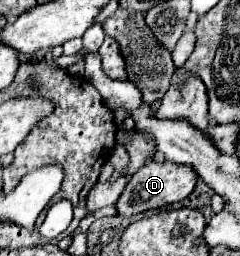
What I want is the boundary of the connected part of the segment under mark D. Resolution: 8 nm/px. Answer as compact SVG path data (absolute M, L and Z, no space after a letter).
M168 160L148 162L138 172L134 172L130 176L128 186L124 188L122 196L116 202L118 214L128 218L128 216L138 214L138 212L146 212L146 210L152 210L152 208L160 208L160 206L166 206L166 204L180 202L180 200L184 200L186 196L192 194L194 186L196 186L196 180L198 180L198 174L190 166L174 164L174 162L168 162Z

